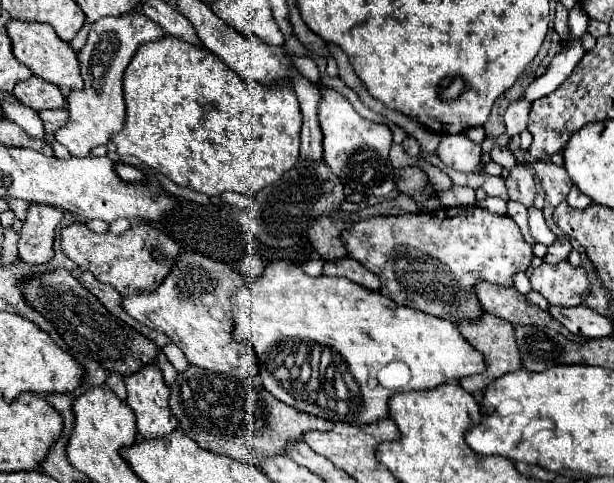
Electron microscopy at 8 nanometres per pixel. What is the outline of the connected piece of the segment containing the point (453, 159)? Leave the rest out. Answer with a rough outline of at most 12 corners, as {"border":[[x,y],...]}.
{"border":[[464,133],[442,135],[438,157],[456,171],[500,175],[494,161],[480,167],[482,149]]}

